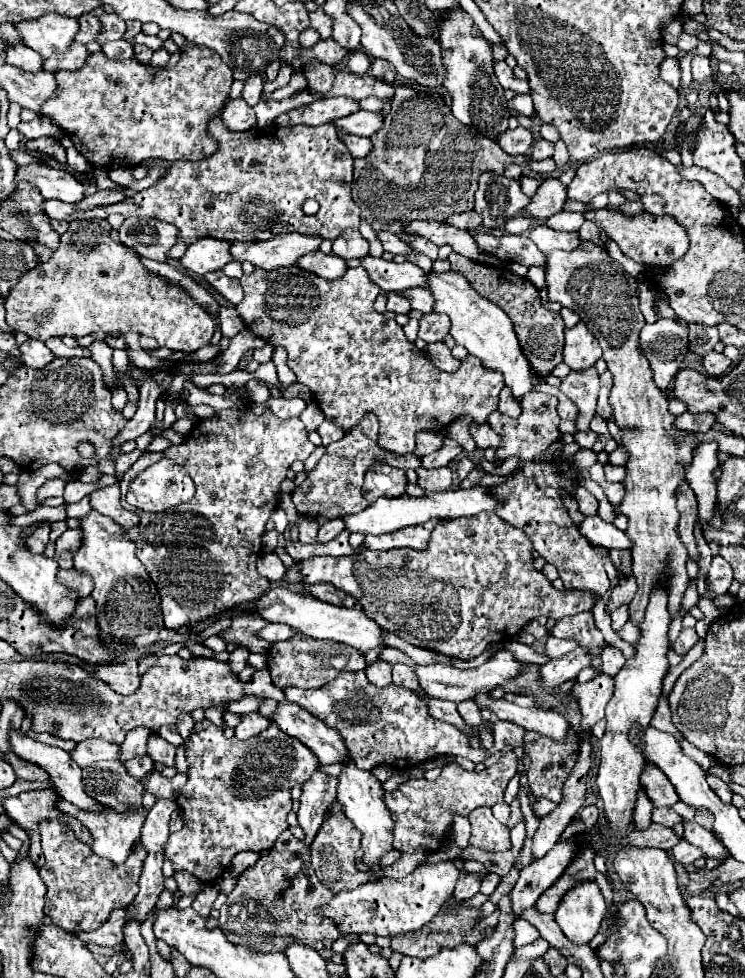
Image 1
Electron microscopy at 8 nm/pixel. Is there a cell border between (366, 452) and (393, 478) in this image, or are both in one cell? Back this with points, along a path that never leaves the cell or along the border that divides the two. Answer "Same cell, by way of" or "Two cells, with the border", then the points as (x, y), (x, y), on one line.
Two cells, with the border (369, 504), (362, 497), (361, 490), (365, 481), (366, 471), (375, 462), (386, 462), (392, 467), (405, 470)

